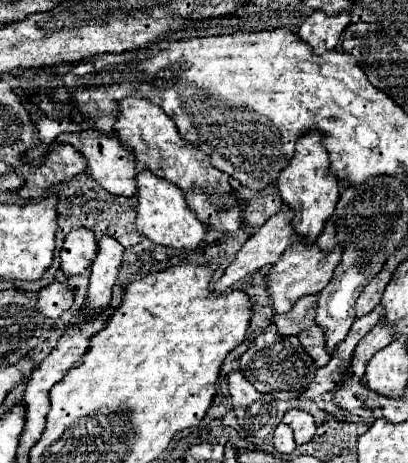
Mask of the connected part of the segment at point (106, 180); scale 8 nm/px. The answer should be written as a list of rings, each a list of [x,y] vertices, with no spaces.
[[[83,130],[75,134],[61,134],[57,138],[57,144],[71,144],[77,152],[81,152],[87,158],[87,170],[89,174],[99,182],[101,188],[115,196],[131,198],[137,190],[137,170],[135,170],[135,156],[121,146],[117,138],[107,138],[105,134],[95,134],[95,130]]]

